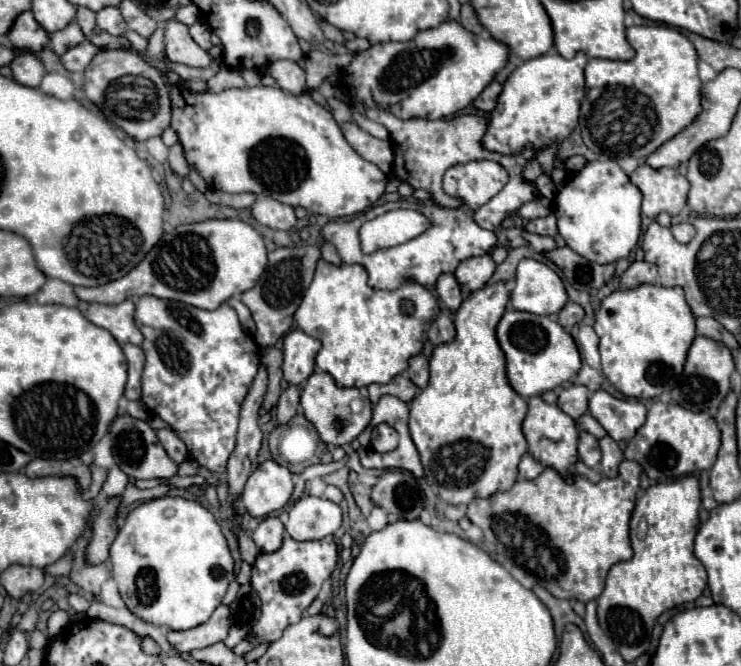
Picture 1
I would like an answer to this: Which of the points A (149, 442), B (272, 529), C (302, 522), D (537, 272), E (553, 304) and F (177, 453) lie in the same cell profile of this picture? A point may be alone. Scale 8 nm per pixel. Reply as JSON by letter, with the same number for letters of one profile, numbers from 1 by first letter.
{"A":1,"B":2,"C":3,"D":4,"E":4,"F":5}

